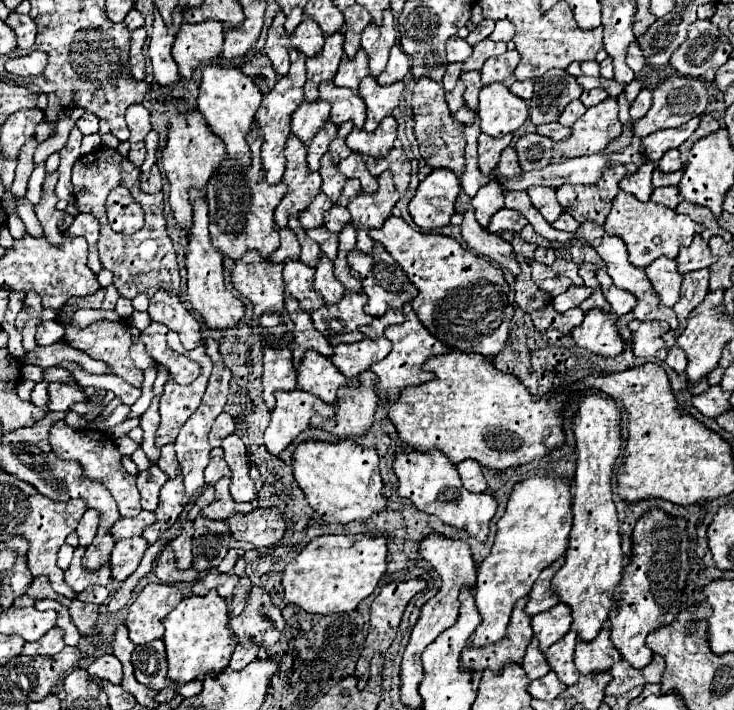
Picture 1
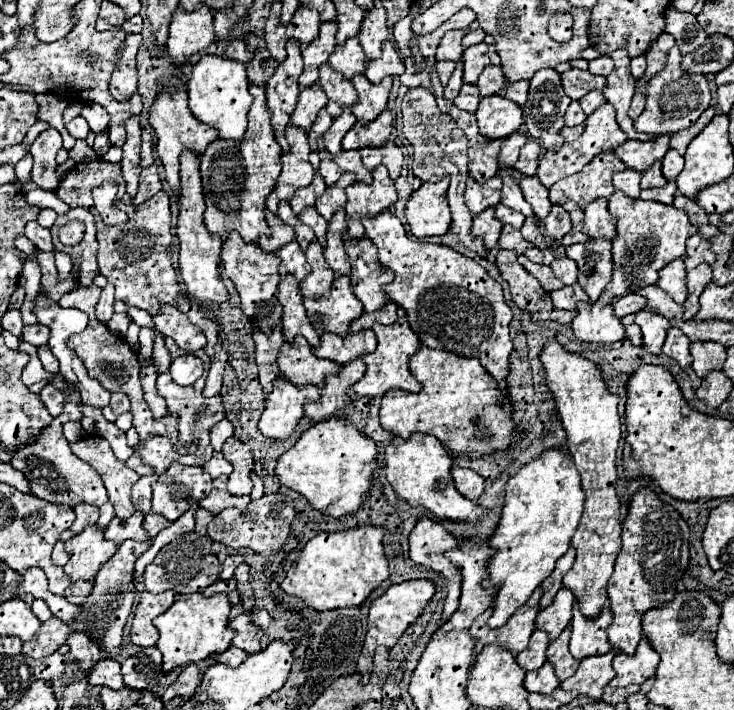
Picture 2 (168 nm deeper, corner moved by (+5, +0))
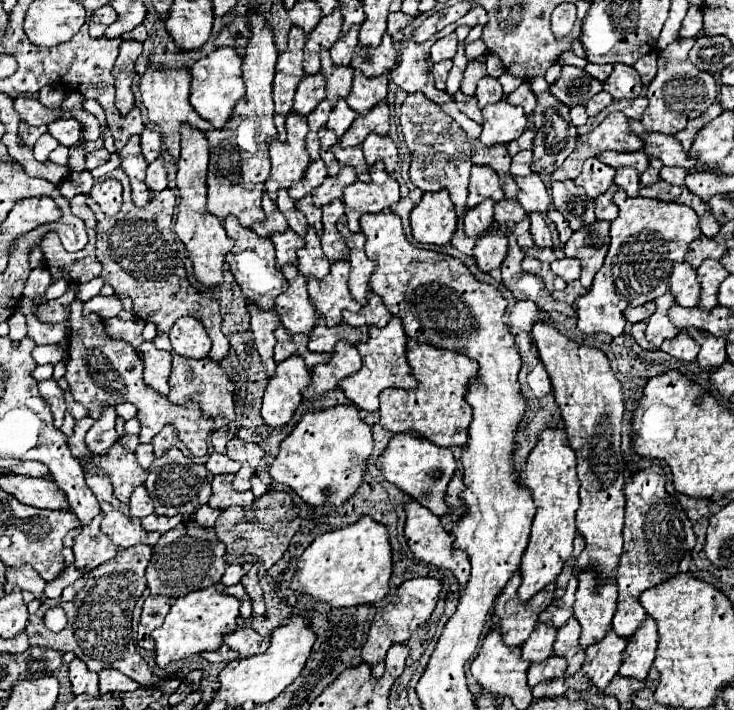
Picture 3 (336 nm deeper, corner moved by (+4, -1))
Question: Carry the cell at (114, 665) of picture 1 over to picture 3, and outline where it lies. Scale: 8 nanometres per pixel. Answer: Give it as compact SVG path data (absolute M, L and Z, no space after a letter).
M104 669L98 673L100 677L100 693L114 693L114 691L134 691L140 685L126 677L116 669Z

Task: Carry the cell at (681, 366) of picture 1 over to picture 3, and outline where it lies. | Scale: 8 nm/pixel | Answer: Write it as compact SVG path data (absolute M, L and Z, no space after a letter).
M682 331L682 333L678 333L678 337L664 341L660 349L662 349L664 353L676 357L678 361L690 363L690 361L696 359L700 345L698 345L698 343L696 343L696 341L686 333L686 331Z

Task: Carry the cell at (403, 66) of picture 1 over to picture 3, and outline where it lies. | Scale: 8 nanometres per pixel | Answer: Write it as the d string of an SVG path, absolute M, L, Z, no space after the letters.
M388 33L384 35L378 47L368 47L358 43L354 49L354 57L350 61L350 67L362 71L366 77L378 77L384 71L394 69L394 65L396 65L396 49Z

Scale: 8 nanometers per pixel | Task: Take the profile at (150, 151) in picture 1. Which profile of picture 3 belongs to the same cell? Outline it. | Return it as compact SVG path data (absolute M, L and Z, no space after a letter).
M144 129L140 147L142 147L142 155L148 163L160 157L160 145L162 145L162 135L154 129Z

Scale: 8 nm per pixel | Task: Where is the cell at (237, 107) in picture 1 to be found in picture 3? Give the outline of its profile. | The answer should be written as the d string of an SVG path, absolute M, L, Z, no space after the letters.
M218 47L216 51L198 59L190 69L190 73L192 73L190 103L202 119L212 123L214 129L222 129L222 125L226 125L234 105L240 101L240 97L244 97L246 89L244 89L240 65L242 65L242 59L238 57L238 53L234 49Z

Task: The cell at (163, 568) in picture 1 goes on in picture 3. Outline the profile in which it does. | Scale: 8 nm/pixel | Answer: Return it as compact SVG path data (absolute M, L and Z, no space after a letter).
M192 519L182 521L178 523L178 527L162 533L160 541L154 545L154 553L146 569L148 589L152 595L182 597L192 591L216 585L224 573L224 555L226 547L218 539L214 529L206 529Z

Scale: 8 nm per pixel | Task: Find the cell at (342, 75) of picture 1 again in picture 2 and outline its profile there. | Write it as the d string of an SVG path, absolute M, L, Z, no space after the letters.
M349 38L343 46L337 46L333 56L329 58L329 64L333 70L341 72L347 80L351 80L355 74L365 72L365 54L357 38Z

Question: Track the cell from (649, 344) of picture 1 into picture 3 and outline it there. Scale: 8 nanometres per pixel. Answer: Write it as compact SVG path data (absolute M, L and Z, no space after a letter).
M666 291L662 297L656 297L654 303L656 303L656 313L648 319L646 337L658 349L662 345L662 341L676 337L680 329L668 317L668 309L676 303L676 297L670 291Z

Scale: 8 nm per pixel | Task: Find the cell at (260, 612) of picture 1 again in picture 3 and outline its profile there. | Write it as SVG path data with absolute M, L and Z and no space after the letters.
M244 627L244 629L236 629L234 633L226 635L224 637L224 643L232 649L232 651L238 651L240 657L250 657L250 655L256 655L260 651L260 643L262 643L262 637L250 629L250 627Z

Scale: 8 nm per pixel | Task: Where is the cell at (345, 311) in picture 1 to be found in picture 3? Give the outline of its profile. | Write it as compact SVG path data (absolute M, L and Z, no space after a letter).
M348 261L332 263L330 273L324 279L308 277L308 293L316 311L326 319L326 325L334 327L342 323L342 311L358 311L362 305L354 301L348 291Z

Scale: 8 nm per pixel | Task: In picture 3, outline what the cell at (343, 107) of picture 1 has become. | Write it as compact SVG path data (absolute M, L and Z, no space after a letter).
M322 51L320 57L322 57L322 73L326 75L326 89L328 89L326 95L328 95L330 103L334 105L338 99L348 97L350 87L352 87L354 69L346 67L346 65L336 65L330 59L328 51Z

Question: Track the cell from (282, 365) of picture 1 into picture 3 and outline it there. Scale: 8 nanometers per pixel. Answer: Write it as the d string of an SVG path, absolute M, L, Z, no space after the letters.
M248 303L248 313L250 313L250 325L252 325L252 333L256 339L256 349L262 357L262 363L266 365L268 375L274 375L276 369L276 361L274 361L274 345L276 345L276 337L274 337L274 329L280 325L278 313L276 309L260 309L256 303Z

